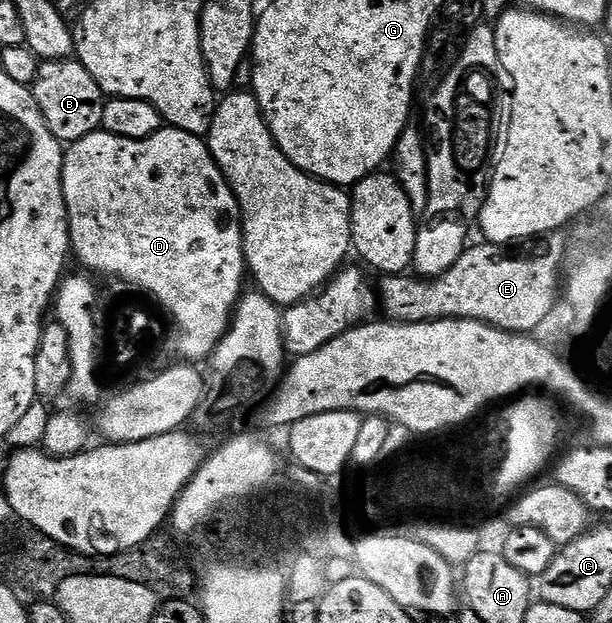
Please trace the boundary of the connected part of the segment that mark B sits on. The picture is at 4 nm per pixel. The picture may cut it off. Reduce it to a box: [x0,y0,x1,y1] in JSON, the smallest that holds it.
[30,58,106,144]

